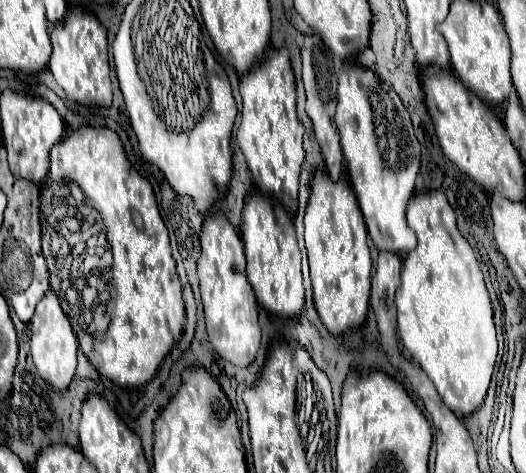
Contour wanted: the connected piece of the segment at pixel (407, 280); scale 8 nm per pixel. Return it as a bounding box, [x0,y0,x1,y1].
[395,193,497,417]

